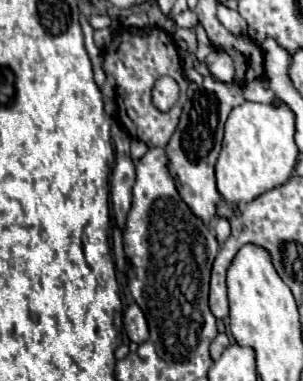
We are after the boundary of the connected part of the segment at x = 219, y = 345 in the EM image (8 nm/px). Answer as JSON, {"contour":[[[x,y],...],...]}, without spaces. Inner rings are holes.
{"contour":[[[219,334],[213,342],[211,342],[211,358],[213,360],[217,360],[221,354],[223,354],[223,350],[229,346],[229,338],[227,338],[227,334]]]}

